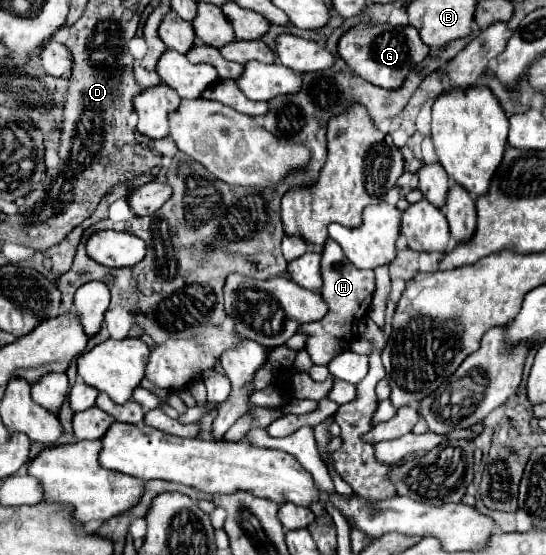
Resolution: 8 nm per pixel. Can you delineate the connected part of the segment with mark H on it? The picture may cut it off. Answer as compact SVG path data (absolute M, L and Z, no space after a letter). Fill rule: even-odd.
M326 240L320 260L320 274L322 274L322 298L328 304L328 312L318 322L308 322L300 326L298 332L306 336L306 352L310 354L314 364L328 364L336 354L342 352L350 342L359 337L358 324L367 315L372 292L374 292L374 270L360 270L354 268L352 262L346 262L342 248L334 240Z

